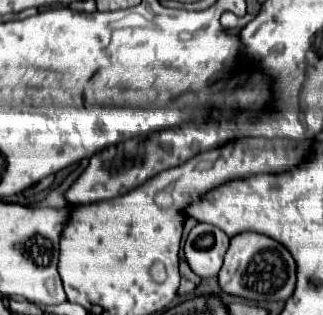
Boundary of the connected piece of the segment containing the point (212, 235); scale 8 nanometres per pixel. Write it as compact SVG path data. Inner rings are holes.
M198 223L186 237L184 257L190 269L200 279L216 277L222 267L222 259L228 249L228 243L230 243L228 235L218 227L208 223Z

